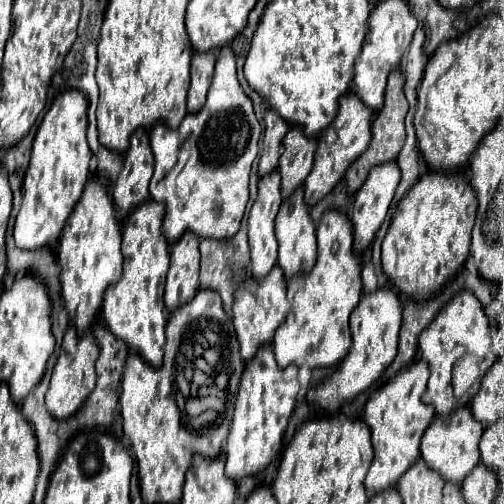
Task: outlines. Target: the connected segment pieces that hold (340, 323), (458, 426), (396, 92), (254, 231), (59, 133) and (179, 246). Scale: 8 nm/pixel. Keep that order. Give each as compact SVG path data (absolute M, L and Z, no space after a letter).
M328 210L318 224L316 236L316 264L306 276L296 276L296 286L288 286L290 312L274 336L272 346L280 368L290 364L328 368L338 364L352 346L348 318L362 296L362 260L352 258L352 230L348 230L348 216L338 210Z
M458 408L454 410L448 418L434 418L432 426L428 426L428 430L424 432L422 438L422 460L436 470L444 480L454 482L454 484L462 484L462 480L472 472L472 468L480 462L480 452L478 452L478 442L484 434L484 426L482 422L478 422L470 408Z
M394 70L394 72L390 74L390 78L388 78L384 106L382 106L382 110L378 112L378 116L376 116L376 120L374 120L374 124L372 124L372 140L370 140L370 146L366 148L366 152L362 154L362 158L358 158L358 160L348 168L348 172L346 172L348 194L356 194L356 192L362 188L362 184L364 184L364 180L366 180L370 168L374 168L374 166L378 166L378 164L384 164L384 162L396 160L396 158L398 158L398 152L400 152L402 146L404 146L404 138L406 138L406 132L404 132L404 116L406 116L406 112L408 112L408 102L406 102L406 98L404 98L402 82L404 82L404 80L402 80L400 70Z
M278 170L264 176L258 184L258 198L248 218L248 242L252 250L250 274L262 280L278 260L278 242L274 234L274 218L282 204Z
M68 90L56 96L52 108L46 112L32 146L30 166L22 184L22 208L16 216L14 240L22 250L38 250L54 246L60 232L82 196L88 182L88 166L92 152L86 142L86 98L78 90Z
M184 234L180 242L170 248L170 270L166 280L164 302L168 310L190 302L198 292L198 270L200 270L200 238L196 234Z

